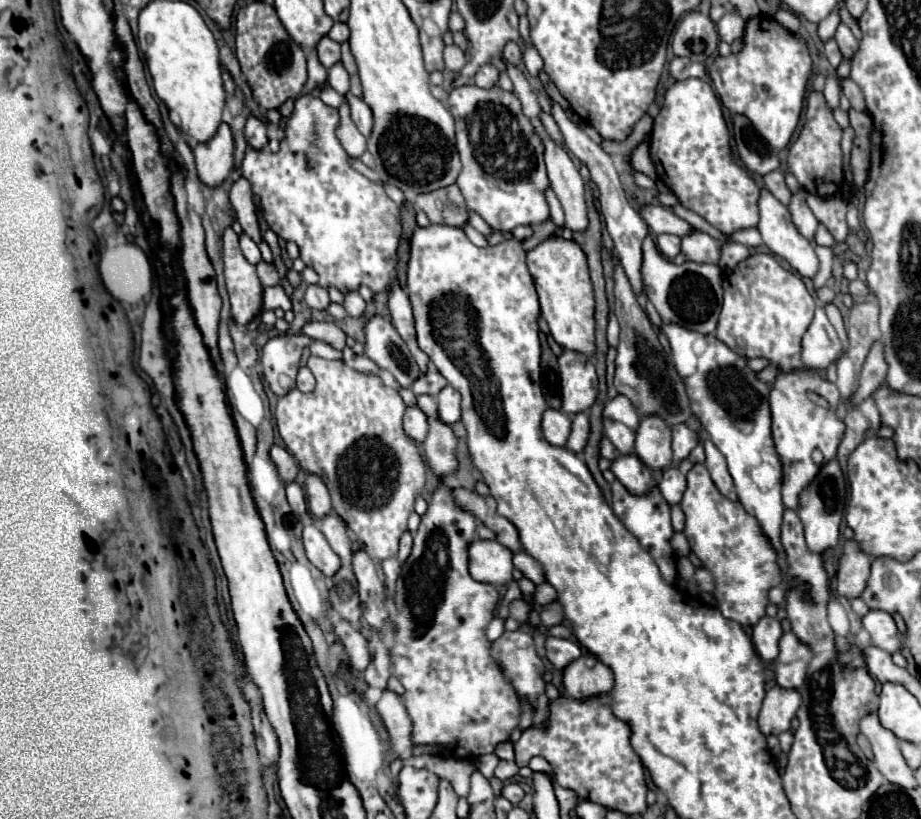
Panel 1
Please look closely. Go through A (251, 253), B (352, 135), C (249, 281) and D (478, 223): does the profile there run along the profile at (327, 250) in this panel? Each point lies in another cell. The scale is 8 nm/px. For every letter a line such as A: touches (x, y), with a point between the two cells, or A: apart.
A: apart
B: touches (338, 137)
C: apart
D: apart

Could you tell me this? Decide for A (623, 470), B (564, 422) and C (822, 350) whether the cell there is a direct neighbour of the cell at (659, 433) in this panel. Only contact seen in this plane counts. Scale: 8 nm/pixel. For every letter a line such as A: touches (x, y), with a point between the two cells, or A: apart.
A: touches (642, 461)
B: apart
C: apart

